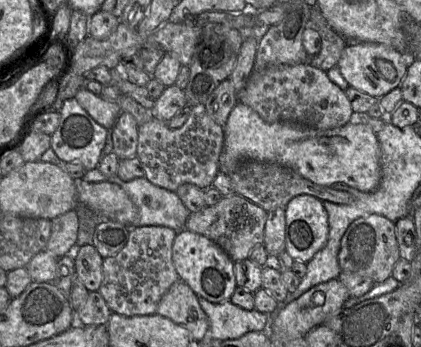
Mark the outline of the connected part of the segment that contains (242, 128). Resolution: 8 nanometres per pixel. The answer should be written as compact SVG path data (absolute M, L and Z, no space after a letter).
M238 102L224 126L219 172L230 175L244 160L277 163L315 184L328 187L343 183L372 192L381 180L379 142L369 126L347 123L339 128L319 130L292 122L267 123L251 107Z

